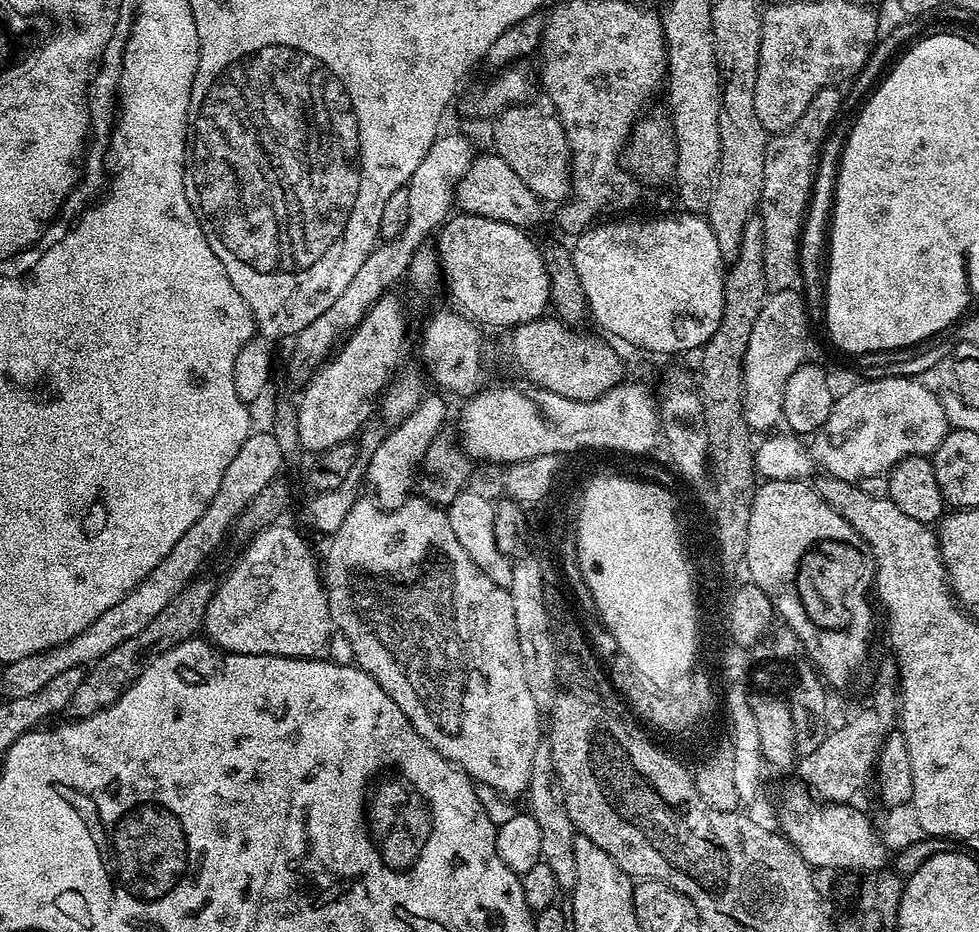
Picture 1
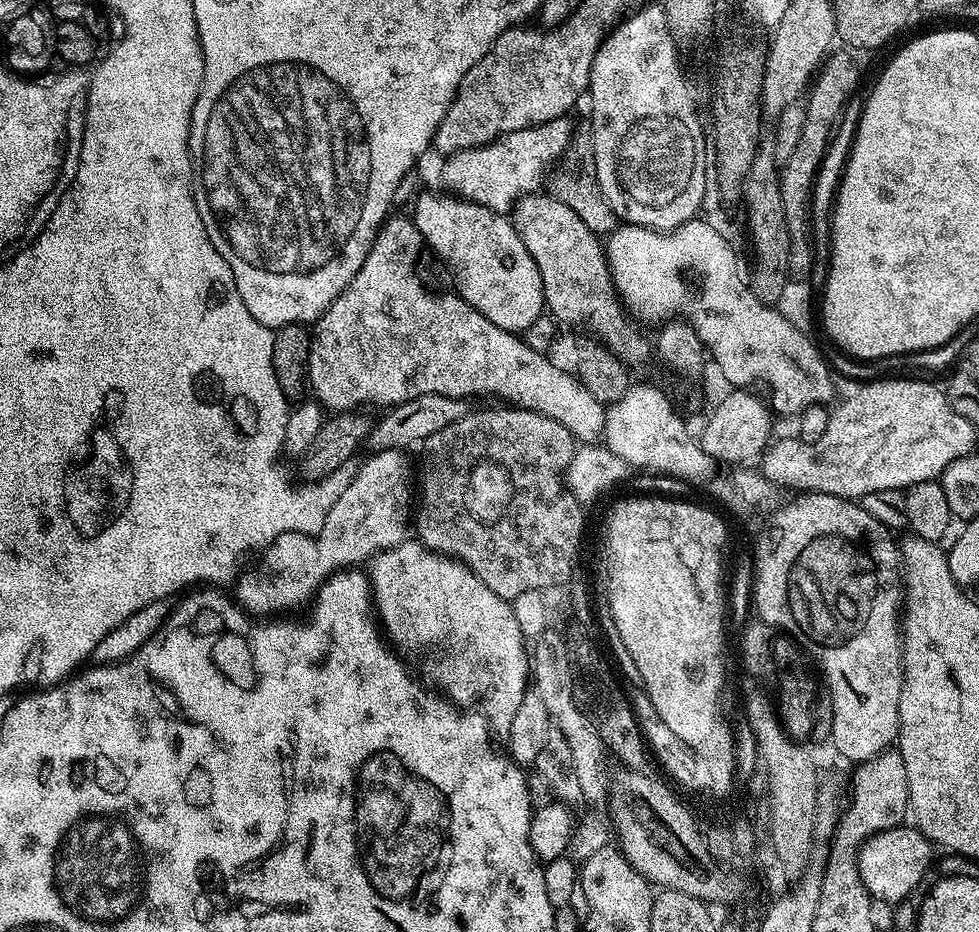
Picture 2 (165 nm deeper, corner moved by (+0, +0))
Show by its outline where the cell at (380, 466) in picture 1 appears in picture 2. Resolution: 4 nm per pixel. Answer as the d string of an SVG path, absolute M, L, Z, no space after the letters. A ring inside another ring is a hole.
M395 448L369 455L369 460L355 469L342 498L334 502L324 519L322 534L287 532L263 549L259 557L261 572L248 572L236 584L237 605L253 618L292 614L295 608L307 605L315 597L333 572L363 565L377 552L405 543L404 527L410 524L410 502L408 506L408 464L404 456L403 451Z

